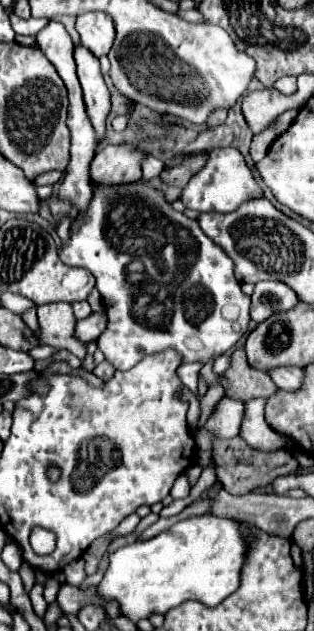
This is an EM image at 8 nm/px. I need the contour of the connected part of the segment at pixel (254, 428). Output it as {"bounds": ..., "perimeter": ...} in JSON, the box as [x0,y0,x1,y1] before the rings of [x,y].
{"bounds":[239,397,295,453],"perimeter":[[[255,397],[245,401],[245,415],[239,427],[239,435],[255,449],[259,451],[287,451],[295,453],[275,431],[271,431],[263,419],[263,407],[265,399]]]}

